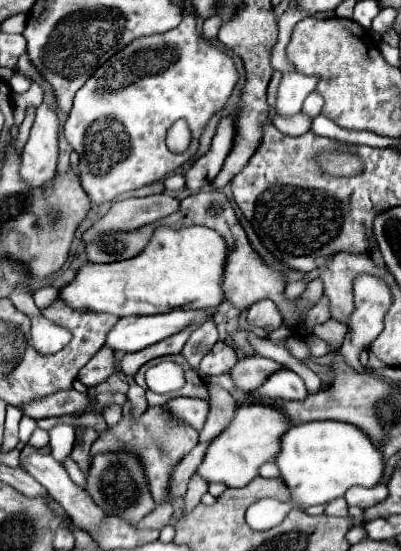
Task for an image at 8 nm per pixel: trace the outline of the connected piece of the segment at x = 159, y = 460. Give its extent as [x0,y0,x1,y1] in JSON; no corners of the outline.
[91,401,199,503]

